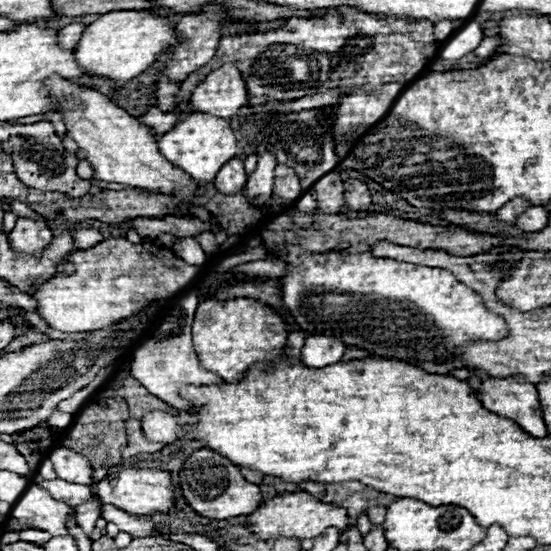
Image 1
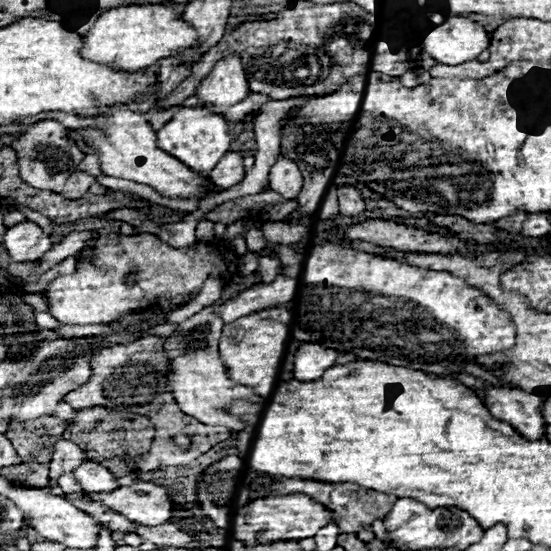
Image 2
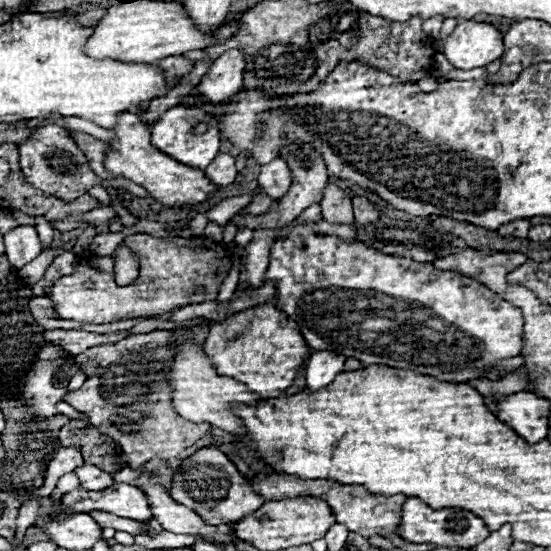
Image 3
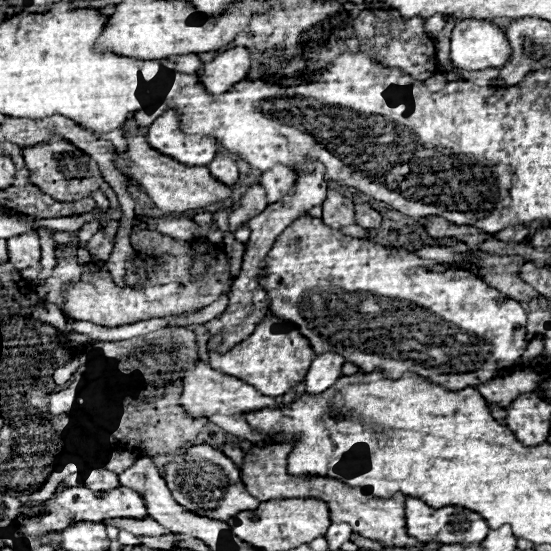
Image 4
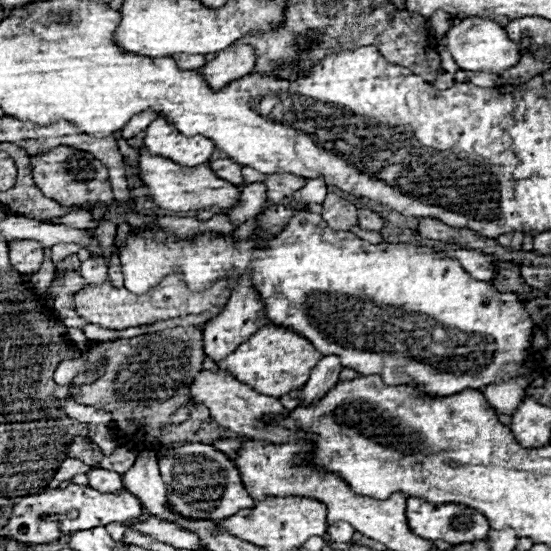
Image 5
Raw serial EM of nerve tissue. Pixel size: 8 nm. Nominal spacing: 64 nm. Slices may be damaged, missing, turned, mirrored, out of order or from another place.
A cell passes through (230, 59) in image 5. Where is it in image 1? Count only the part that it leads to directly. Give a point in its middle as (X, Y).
(224, 94)

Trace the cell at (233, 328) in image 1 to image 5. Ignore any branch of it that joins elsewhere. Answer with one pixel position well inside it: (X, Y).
(276, 360)

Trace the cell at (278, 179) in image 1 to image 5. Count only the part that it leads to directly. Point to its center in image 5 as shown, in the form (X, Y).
(280, 186)

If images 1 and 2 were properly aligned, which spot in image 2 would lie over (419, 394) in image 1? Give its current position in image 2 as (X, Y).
(418, 397)

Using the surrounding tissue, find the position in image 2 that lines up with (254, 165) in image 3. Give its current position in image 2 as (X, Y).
(263, 167)

